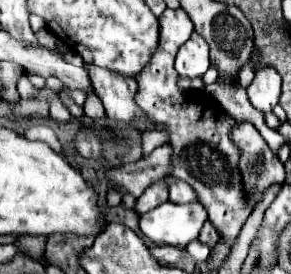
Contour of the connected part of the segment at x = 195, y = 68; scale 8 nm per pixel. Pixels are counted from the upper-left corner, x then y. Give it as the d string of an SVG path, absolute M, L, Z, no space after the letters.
M192 33L192 37L180 47L178 55L176 55L176 71L180 77L202 77L210 67L210 59L208 59L208 45L206 41L198 35Z

